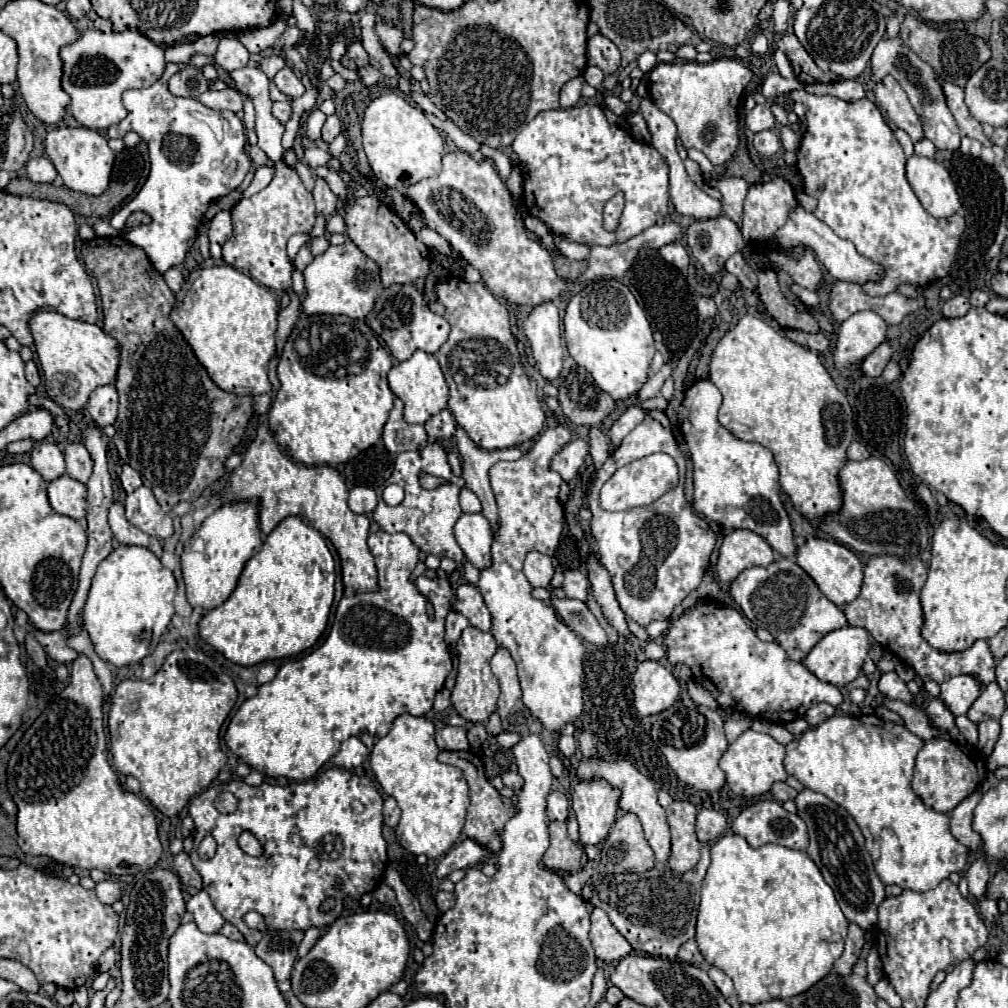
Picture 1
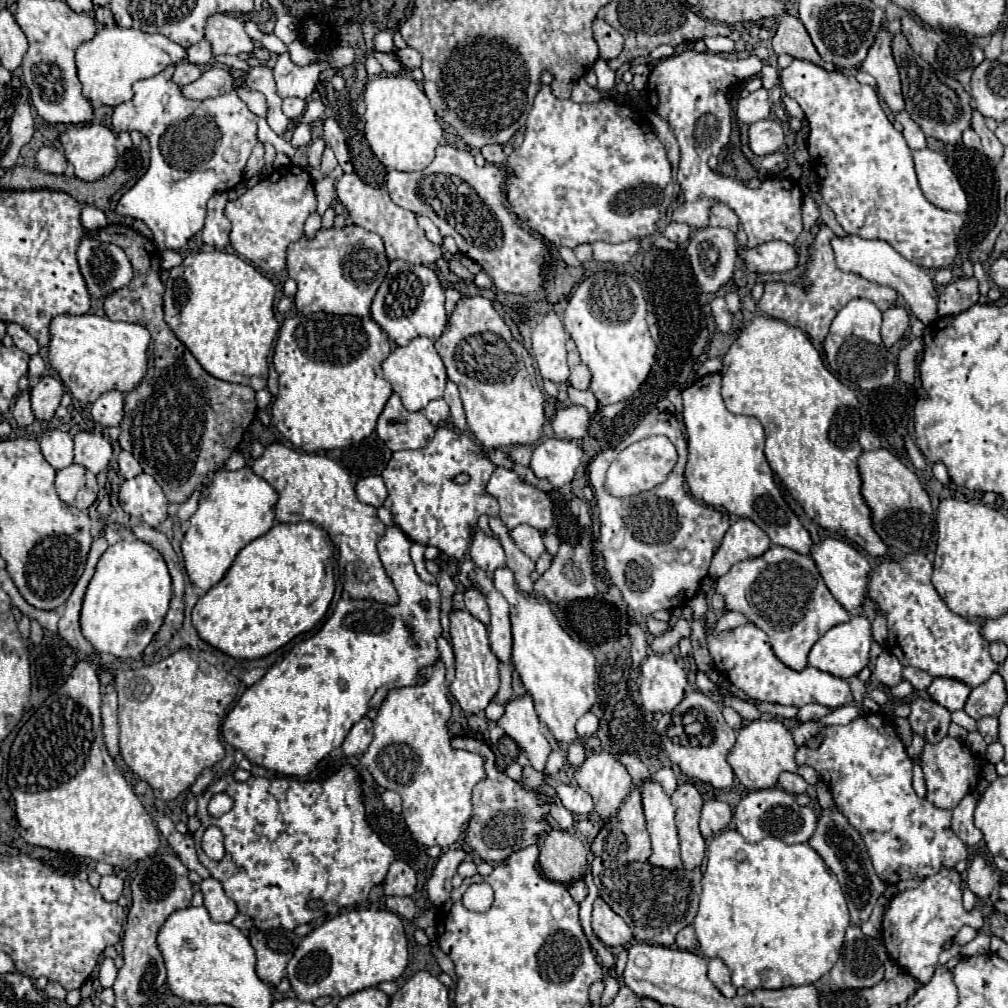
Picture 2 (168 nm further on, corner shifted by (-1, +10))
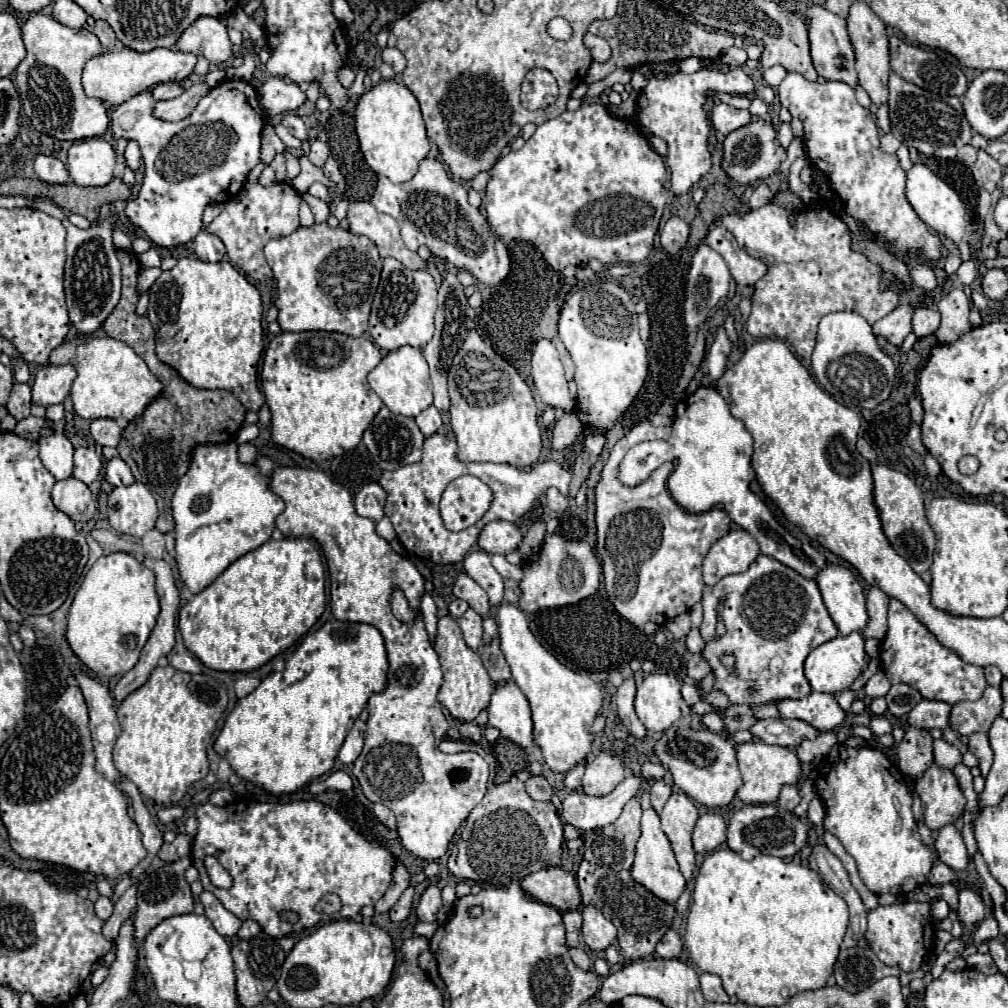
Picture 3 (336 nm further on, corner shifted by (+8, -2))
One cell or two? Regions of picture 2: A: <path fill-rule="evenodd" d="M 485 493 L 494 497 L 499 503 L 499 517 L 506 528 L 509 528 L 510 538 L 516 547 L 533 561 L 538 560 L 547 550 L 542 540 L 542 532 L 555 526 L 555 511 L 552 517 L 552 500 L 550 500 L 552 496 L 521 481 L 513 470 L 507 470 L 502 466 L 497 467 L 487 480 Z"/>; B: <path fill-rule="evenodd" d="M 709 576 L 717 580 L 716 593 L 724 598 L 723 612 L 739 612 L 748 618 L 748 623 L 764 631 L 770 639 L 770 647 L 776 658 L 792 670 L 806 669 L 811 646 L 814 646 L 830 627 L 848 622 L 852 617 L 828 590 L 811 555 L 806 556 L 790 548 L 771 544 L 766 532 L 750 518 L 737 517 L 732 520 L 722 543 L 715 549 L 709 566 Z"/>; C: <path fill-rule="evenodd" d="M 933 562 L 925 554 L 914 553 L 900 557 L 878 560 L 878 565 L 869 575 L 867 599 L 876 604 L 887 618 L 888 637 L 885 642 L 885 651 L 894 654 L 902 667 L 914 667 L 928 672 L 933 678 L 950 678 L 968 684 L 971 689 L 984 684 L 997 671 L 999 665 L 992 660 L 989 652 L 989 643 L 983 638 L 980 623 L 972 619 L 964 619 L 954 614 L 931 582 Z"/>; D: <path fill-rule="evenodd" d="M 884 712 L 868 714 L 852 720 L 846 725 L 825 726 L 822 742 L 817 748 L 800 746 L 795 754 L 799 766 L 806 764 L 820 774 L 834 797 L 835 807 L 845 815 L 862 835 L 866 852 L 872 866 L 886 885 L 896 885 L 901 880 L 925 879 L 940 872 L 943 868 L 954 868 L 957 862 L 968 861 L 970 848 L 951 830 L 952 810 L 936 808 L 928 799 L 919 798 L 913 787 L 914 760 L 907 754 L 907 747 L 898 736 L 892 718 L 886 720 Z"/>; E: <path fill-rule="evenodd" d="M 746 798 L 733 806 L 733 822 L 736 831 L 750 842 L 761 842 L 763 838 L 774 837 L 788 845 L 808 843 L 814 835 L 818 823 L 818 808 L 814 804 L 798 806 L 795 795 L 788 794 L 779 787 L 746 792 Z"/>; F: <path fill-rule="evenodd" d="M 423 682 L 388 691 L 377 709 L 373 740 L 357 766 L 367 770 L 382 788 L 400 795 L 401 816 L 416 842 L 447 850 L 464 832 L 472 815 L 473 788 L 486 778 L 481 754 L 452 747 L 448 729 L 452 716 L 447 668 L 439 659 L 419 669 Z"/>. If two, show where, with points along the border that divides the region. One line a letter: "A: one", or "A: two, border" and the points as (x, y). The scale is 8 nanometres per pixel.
A: two, border (509, 529), (518, 524), (526, 523), (541, 532)
B: two, border (771, 545), (756, 557), (737, 561), (716, 579)
C: one
D: one
E: one
F: one

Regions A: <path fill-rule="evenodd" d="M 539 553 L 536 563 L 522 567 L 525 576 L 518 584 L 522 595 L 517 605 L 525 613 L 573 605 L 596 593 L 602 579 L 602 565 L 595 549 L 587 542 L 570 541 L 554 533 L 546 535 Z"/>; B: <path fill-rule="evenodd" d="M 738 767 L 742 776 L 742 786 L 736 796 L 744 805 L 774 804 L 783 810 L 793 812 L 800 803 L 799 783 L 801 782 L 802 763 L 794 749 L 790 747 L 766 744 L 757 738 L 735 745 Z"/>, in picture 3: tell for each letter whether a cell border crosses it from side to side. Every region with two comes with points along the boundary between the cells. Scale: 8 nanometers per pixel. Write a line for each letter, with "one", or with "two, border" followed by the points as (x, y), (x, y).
A: one
B: two, border (798, 785), (785, 784), (780, 789), (775, 800), (776, 802)

